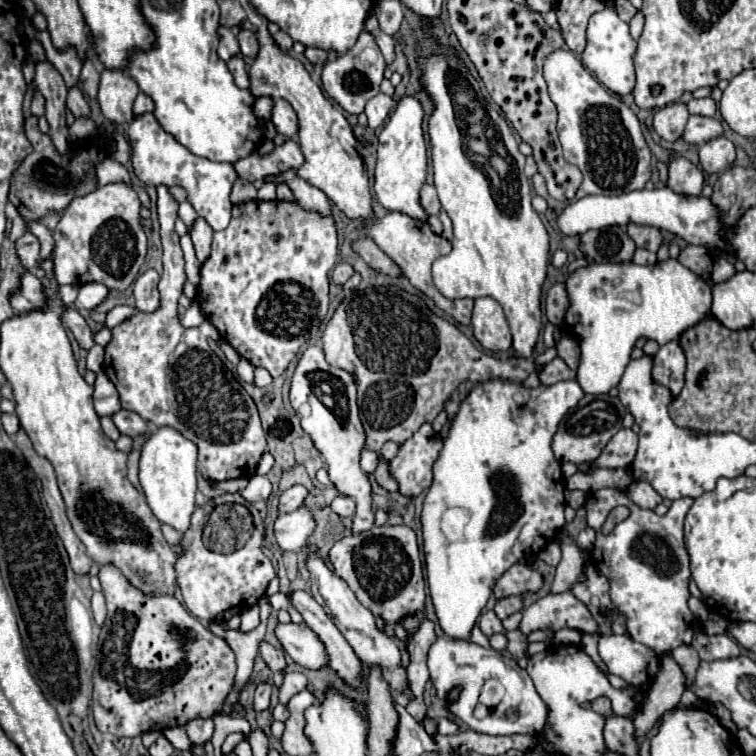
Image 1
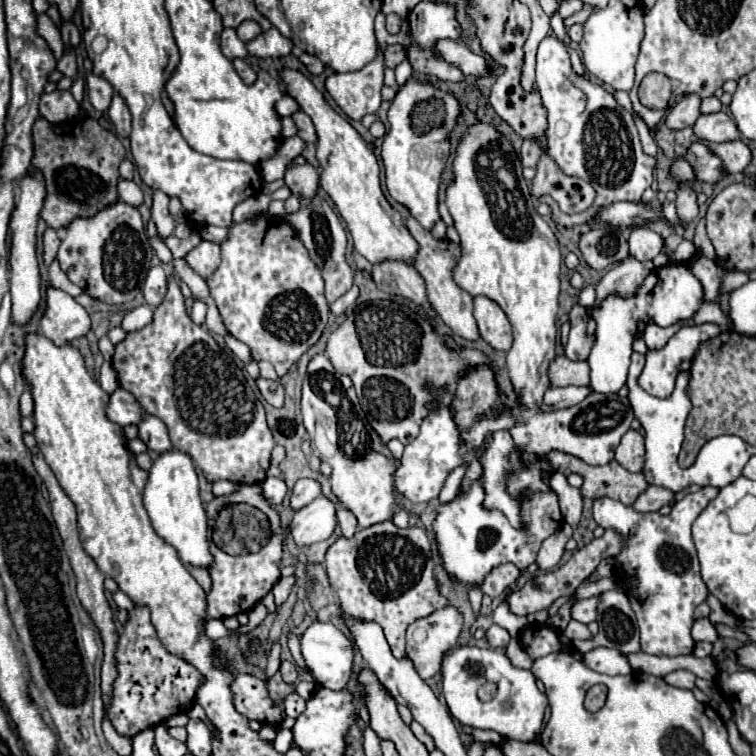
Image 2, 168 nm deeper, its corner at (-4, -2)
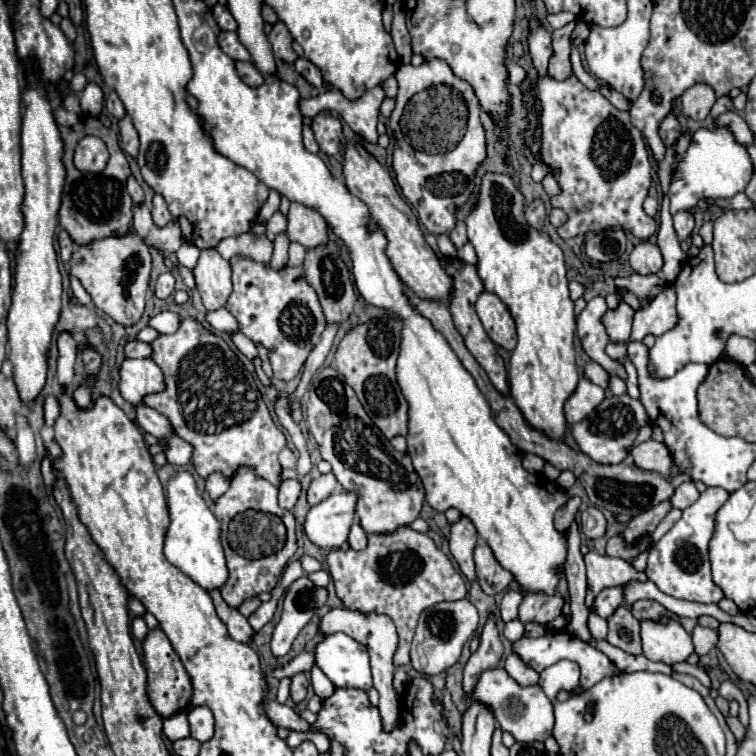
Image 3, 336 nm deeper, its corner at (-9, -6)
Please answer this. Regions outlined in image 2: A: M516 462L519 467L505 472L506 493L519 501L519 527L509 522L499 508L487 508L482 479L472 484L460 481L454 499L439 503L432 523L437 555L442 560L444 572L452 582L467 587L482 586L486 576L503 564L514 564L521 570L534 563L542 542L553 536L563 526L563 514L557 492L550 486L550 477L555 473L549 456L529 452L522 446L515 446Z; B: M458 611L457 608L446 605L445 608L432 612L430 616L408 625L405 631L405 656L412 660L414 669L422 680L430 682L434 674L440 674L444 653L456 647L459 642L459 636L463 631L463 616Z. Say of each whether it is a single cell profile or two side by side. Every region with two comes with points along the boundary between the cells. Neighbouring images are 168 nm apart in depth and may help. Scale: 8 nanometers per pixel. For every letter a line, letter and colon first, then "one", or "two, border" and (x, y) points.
A: one
B: one

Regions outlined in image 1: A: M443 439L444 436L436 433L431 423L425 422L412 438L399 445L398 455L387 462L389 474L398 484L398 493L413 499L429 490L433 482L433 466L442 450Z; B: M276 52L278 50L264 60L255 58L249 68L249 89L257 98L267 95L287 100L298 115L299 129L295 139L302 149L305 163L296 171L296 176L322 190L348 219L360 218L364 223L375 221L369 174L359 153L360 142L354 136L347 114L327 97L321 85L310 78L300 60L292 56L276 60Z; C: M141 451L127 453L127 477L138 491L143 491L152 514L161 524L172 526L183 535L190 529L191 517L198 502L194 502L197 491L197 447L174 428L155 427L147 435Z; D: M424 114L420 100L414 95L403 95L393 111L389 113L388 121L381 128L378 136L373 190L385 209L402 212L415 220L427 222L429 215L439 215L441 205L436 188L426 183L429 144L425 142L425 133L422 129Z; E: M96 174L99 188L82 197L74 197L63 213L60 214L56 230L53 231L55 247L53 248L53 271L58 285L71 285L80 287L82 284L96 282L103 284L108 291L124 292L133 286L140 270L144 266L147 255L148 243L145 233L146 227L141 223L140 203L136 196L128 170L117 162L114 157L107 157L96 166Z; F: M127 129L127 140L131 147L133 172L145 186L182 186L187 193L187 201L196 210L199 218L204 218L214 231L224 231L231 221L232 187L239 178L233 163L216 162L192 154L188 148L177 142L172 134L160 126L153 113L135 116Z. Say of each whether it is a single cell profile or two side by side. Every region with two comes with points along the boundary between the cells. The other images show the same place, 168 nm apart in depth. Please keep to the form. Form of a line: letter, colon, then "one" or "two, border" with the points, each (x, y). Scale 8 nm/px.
A: one
B: one
C: two, border (141, 451), (138, 459), (138, 485), (141, 490)
D: two, border (425, 182), (420, 188), (419, 198), (421, 205), (428, 215)
E: two, border (99, 186), (110, 182), (120, 182), (131, 186)
F: one

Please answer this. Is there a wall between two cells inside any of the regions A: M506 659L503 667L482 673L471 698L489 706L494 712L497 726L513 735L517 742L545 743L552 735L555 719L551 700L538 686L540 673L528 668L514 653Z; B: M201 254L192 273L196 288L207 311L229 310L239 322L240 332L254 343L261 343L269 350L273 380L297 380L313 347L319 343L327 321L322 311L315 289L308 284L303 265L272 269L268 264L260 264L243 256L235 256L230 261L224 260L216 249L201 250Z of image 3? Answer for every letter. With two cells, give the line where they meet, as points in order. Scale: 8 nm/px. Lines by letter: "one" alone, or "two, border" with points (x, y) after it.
A: two, border (501, 667), (520, 685), (537, 685)
B: two, border (230, 261), (231, 291), (225, 306)

